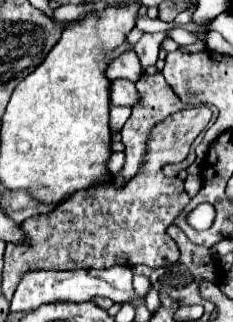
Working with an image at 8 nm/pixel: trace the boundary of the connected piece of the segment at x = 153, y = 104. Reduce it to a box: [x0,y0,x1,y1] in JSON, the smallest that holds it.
[114,71,186,187]

